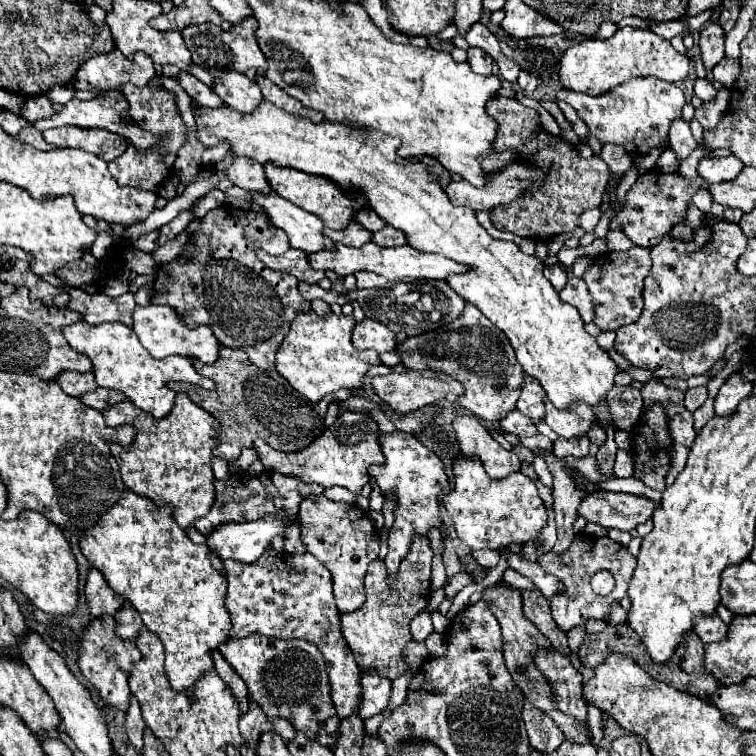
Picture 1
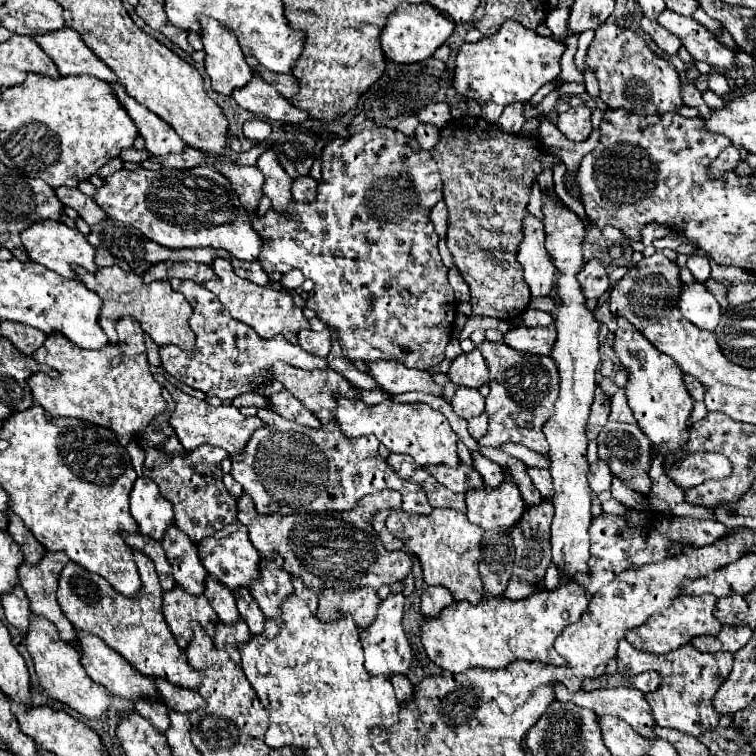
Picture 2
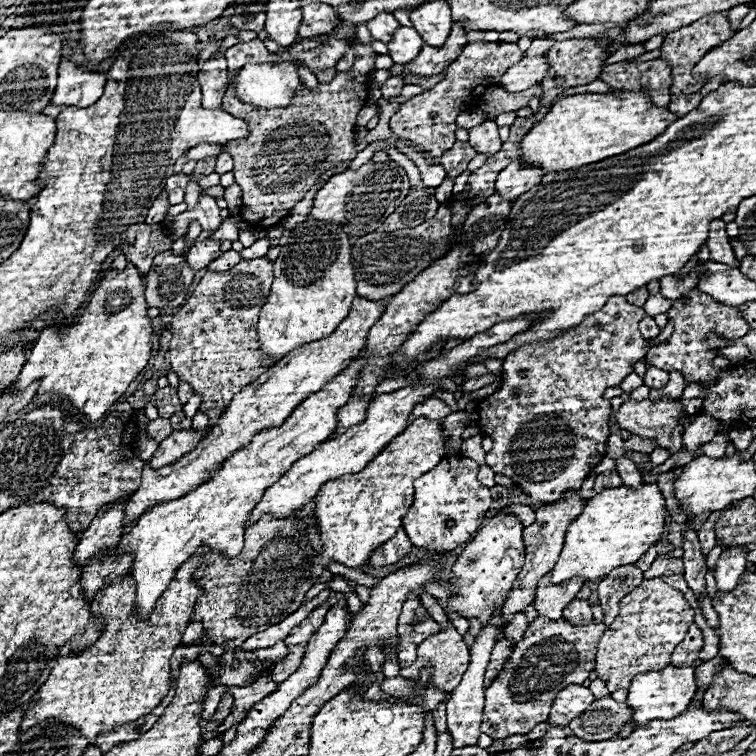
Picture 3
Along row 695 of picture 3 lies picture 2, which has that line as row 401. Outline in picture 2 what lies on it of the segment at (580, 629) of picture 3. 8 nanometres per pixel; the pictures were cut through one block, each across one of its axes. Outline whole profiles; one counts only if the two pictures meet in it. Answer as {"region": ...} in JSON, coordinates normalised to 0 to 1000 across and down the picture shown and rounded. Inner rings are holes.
{"region":[[[640,452],[632,458],[648,487],[648,521],[643,526],[646,571],[632,582],[635,590],[661,593],[669,585],[693,587],[696,593],[725,601],[725,585],[717,563],[733,548],[741,519],[741,495],[728,471],[706,471],[685,466],[667,452]]]}

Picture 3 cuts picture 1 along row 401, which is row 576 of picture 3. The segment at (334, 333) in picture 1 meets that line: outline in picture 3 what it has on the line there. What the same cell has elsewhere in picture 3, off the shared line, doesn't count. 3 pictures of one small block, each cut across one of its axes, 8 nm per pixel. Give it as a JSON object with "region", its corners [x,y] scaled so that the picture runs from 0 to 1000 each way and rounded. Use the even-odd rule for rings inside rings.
{"region":[[[556,550],[526,579],[521,579],[479,624],[426,640],[415,656],[415,677],[423,698],[426,728],[413,735],[410,767],[421,767],[437,743],[447,743],[460,751],[484,749],[489,733],[503,720],[516,714],[516,709],[521,709],[532,696],[532,683],[537,683],[548,656],[545,638],[574,619],[585,603],[587,577],[582,556],[566,556]]]}

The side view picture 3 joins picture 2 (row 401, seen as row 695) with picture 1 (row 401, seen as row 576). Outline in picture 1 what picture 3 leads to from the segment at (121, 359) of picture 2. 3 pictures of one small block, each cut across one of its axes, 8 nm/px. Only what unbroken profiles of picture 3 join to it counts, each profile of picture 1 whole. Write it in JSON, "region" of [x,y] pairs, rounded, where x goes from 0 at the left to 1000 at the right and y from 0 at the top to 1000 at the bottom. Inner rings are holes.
{"region":[[[233,521],[228,545],[212,556],[193,548],[172,529],[156,532],[135,548],[143,563],[177,561],[183,569],[177,585],[167,593],[146,587],[146,598],[159,616],[169,648],[193,656],[206,667],[225,667],[230,672],[230,688],[243,701],[278,675],[283,664],[283,627],[278,608],[280,593],[288,590],[288,558],[283,558],[272,542],[259,537],[246,521]]]}

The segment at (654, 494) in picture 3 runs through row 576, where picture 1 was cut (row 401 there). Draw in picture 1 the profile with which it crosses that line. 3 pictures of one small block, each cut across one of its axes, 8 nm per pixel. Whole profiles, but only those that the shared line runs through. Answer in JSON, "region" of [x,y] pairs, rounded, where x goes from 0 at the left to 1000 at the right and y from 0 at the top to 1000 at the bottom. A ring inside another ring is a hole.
{"region":[[[347,132],[347,138],[333,151],[317,151],[315,146],[304,140],[291,140],[291,143],[259,140],[254,143],[254,151],[262,167],[262,188],[270,196],[280,196],[288,188],[302,188],[304,198],[312,206],[331,209],[344,217],[360,214],[365,220],[384,220],[405,230],[429,233],[439,238],[444,246],[450,246],[458,257],[463,259],[476,257],[479,262],[484,262],[484,272],[492,275],[513,299],[534,307],[540,323],[548,325],[550,331],[579,333],[601,347],[619,352],[614,362],[593,365],[590,368],[593,378],[601,381],[619,402],[630,405],[653,431],[659,431],[672,444],[693,492],[717,508],[722,524],[738,542],[749,542],[749,537],[754,537],[754,532],[759,529],[788,537],[791,532],[799,532],[802,519],[812,513],[812,497],[817,492],[812,476],[788,455],[788,447],[783,447],[772,437],[772,426],[765,410],[759,410],[754,402],[746,402],[738,394],[738,386],[730,381],[730,376],[717,362],[720,347],[709,339],[698,339],[688,333],[688,328],[680,320],[651,315],[632,296],[624,275],[601,272],[595,265],[590,265],[587,251],[574,238],[566,220],[561,220],[553,212],[542,214],[524,204],[529,194],[528,183],[505,177],[495,169],[463,167],[460,161],[429,159],[429,161],[415,164],[405,156],[381,151],[373,143],[362,143],[352,132]]]}

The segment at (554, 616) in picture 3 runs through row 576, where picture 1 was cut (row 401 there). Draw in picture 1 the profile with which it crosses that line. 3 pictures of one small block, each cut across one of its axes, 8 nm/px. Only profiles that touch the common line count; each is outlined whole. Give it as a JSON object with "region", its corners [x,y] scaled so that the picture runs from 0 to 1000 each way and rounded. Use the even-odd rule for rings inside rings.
{"region":[[[720,526],[722,537],[722,561],[743,579],[770,579],[778,574],[780,563],[786,561],[788,550],[780,537],[772,532],[757,532],[749,542],[738,542],[728,537],[728,529]]]}

